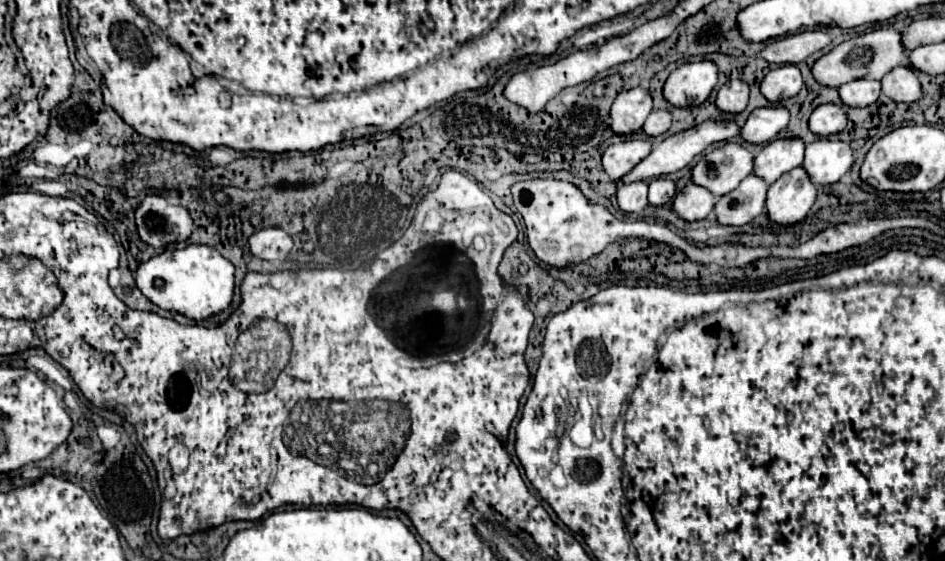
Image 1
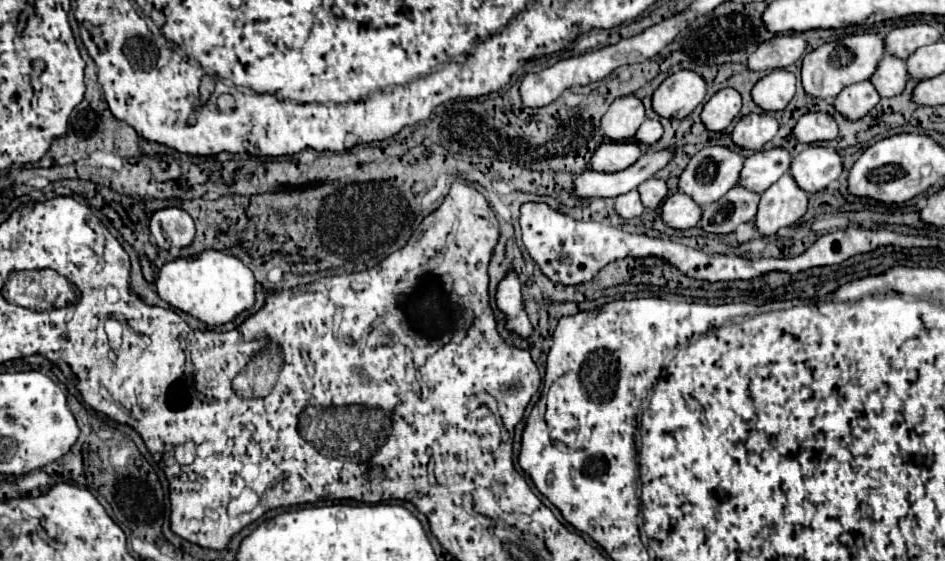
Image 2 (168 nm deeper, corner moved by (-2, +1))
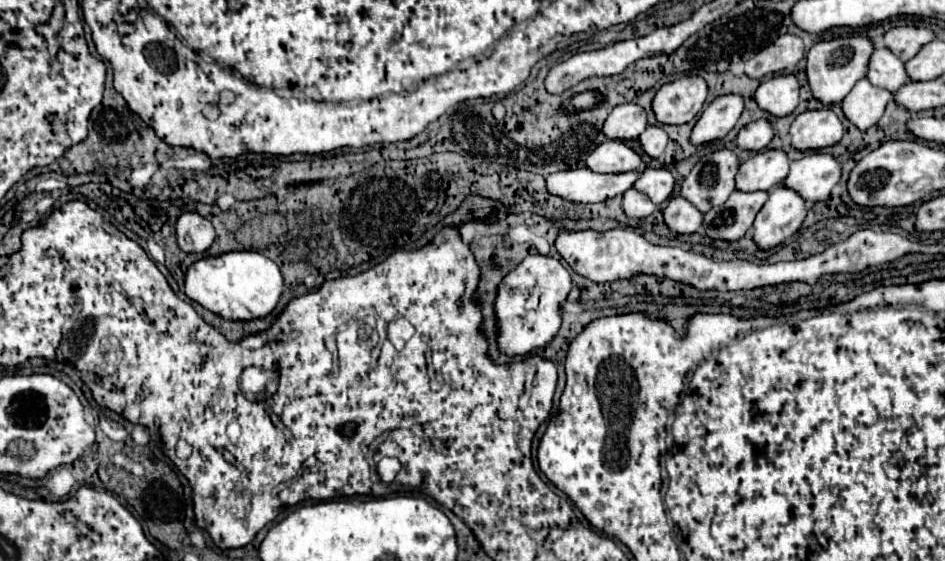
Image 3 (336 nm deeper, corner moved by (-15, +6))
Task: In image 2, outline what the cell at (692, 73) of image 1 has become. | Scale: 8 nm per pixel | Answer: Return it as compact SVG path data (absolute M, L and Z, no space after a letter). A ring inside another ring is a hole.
M693 70L671 74L653 94L653 110L663 118L685 118L705 98L707 84Z

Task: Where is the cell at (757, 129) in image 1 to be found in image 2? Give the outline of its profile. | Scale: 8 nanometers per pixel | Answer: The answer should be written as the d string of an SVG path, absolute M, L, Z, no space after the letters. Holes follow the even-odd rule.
M749 114L737 122L731 138L741 148L761 150L777 134L777 130L779 122L771 114Z

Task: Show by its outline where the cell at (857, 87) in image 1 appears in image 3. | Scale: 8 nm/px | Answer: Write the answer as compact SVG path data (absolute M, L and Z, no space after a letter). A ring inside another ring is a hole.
M860 79L860 83L856 83L856 87L852 87L852 91L844 97L842 111L852 125L866 131L878 123L890 99L890 91L874 87L868 79Z

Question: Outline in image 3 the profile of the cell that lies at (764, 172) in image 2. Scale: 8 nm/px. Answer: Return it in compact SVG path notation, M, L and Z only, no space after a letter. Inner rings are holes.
M764 149L744 161L736 173L736 189L750 191L770 191L780 185L790 169L790 159L784 151Z

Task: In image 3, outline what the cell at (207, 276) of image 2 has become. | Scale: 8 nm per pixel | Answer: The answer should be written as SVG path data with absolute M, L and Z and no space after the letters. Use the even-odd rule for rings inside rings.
M232 251L220 257L200 259L190 265L184 281L184 293L192 301L224 319L234 321L250 321L270 315L278 305L284 289L286 287L280 267L272 259L256 251Z

